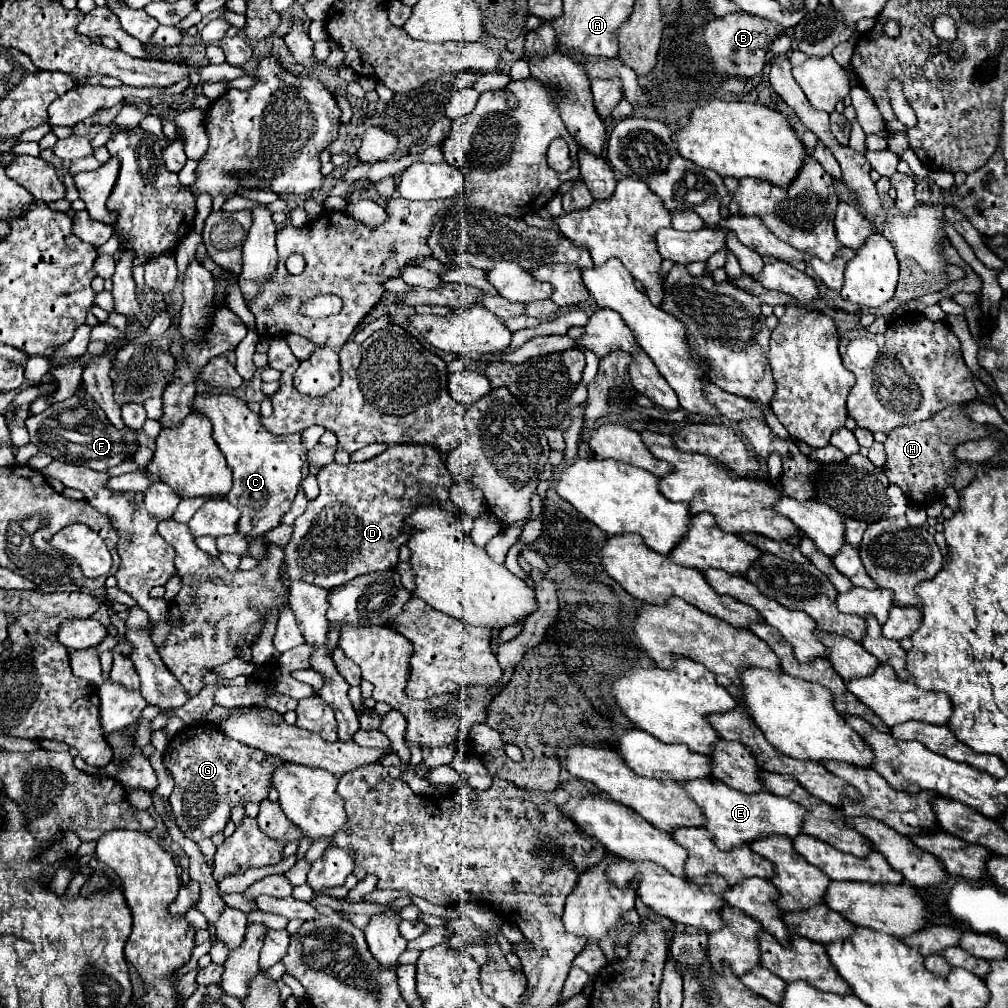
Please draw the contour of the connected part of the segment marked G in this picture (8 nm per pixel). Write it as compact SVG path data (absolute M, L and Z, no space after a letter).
M208 723L186 725L180 735L170 739L164 751L164 767L176 781L176 787L170 795L170 807L176 825L186 837L198 843L208 863L212 863L216 851L210 837L226 827L236 805L244 807L250 801L260 803L268 797L272 775L280 765L284 765L280 757L236 743L234 739L220 735L220 731L212 731Z

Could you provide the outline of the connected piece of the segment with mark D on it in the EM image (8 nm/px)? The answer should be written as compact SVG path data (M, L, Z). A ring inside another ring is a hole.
M390 445L384 453L364 463L324 465L316 477L320 493L316 499L308 501L306 511L294 521L294 533L284 547L284 571L290 581L306 581L310 585L332 589L336 585L346 585L364 573L394 569L398 563L398 549L408 541L408 535L400 533L402 519L408 515L408 511L412 511L416 503L440 501L450 511L456 511L454 503L448 499L448 487L452 479L442 453L434 445Z

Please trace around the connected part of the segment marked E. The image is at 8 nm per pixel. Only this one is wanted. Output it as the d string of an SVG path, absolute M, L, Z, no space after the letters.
M714 777L682 781L680 787L684 787L688 791L688 797L694 799L694 803L702 809L702 815L706 819L704 829L712 833L716 847L720 847L722 851L728 851L740 843L750 843L752 839L764 833L780 833L780 835L788 835L790 839L794 839L800 833L804 807L792 803L792 799L778 797L768 791L742 793Z

